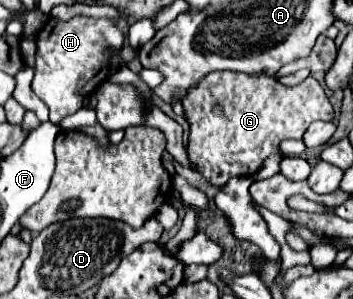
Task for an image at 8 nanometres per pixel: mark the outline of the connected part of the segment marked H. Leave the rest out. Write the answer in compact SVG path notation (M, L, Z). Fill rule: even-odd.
M74 16L68 22L50 18L42 30L38 32L38 54L36 54L36 70L32 80L32 90L36 96L50 108L50 120L58 124L64 116L70 116L82 108L82 98L92 94L102 82L106 82L106 68L108 68L108 54L106 48L122 48L124 34L114 26L108 18L88 18L88 16Z

